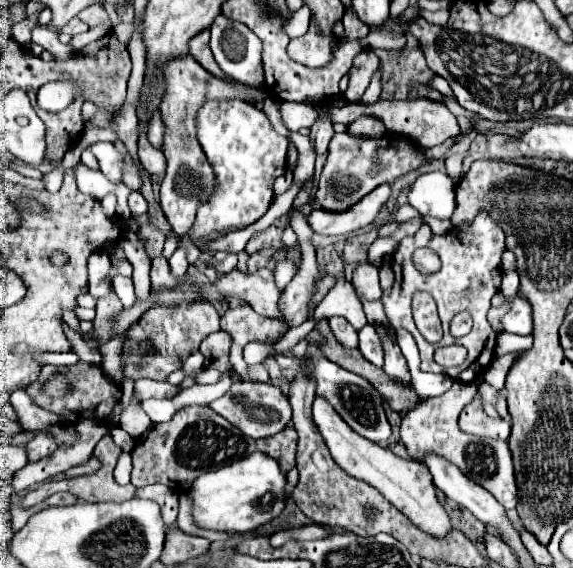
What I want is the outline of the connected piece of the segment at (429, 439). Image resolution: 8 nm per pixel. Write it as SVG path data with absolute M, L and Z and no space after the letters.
M455 381L447 393L423 401L421 405L411 409L403 417L401 439L413 459L421 461L425 451L435 451L441 457L445 457L447 461L453 461L457 467L461 467L461 471L469 479L473 479L475 483L485 487L489 493L493 493L493 497L509 511L509 509L517 507L519 497L517 497L513 461L511 461L511 453L509 453L507 443L505 441L481 443L481 439L477 439L475 435L465 435L457 425L459 411L473 401L475 393L477 393L477 387L473 383L465 385L461 381Z

